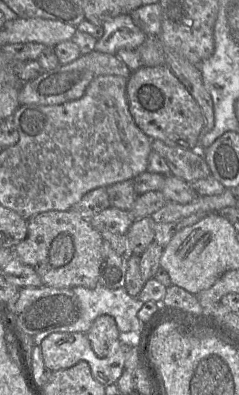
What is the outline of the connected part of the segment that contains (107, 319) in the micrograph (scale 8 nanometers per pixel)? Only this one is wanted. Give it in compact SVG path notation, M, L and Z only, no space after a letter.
M110 315L97 317L86 332L86 336L93 351L100 358L106 357L112 348L120 345L120 332L115 319Z

